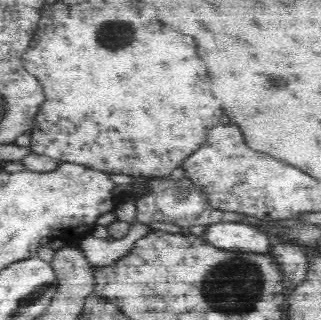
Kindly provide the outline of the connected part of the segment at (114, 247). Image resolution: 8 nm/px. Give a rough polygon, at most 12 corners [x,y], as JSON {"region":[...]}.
{"region":[[134,221],[124,238],[106,241],[86,234],[75,241],[90,265],[112,264],[152,232]]}

